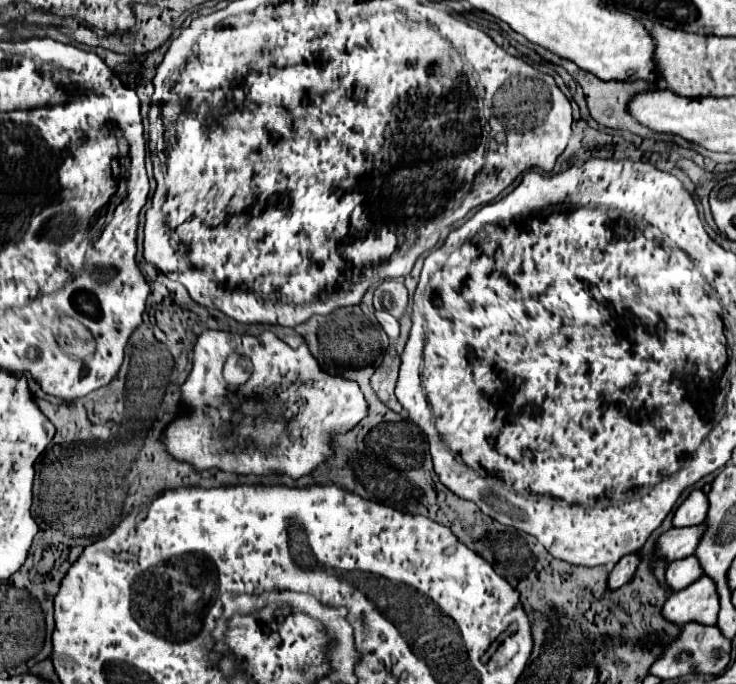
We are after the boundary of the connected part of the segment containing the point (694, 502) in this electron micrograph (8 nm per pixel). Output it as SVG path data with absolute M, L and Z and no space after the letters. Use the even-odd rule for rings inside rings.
M701 489L691 491L691 495L677 507L673 515L673 527L691 527L691 525L701 525L707 517L707 495Z

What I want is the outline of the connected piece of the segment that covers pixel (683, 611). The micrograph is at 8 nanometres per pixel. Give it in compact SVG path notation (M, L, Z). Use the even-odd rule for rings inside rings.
M705 575L687 589L671 593L663 605L663 617L667 617L667 621L675 621L675 625L685 625L691 621L701 625L715 625L717 611L719 597L715 583Z

